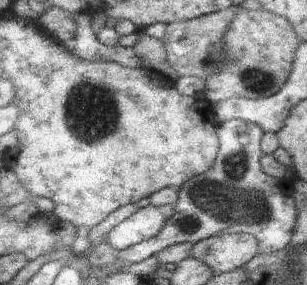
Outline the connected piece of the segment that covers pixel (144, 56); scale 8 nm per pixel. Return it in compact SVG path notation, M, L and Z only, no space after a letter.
M140 31L140 38L134 45L134 49L143 62L143 68L151 68L165 76L176 77L176 72L166 59L166 50L160 39L150 37L144 31Z

